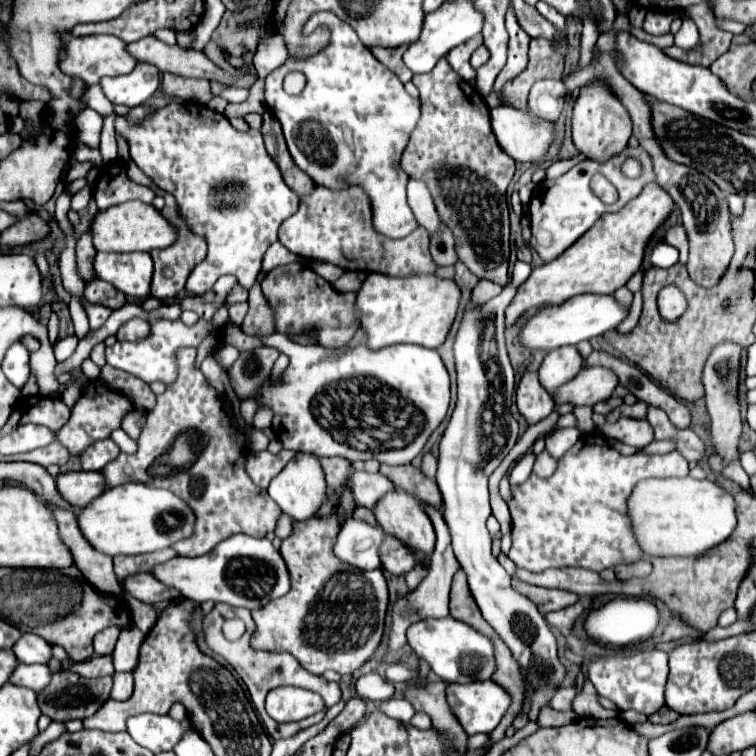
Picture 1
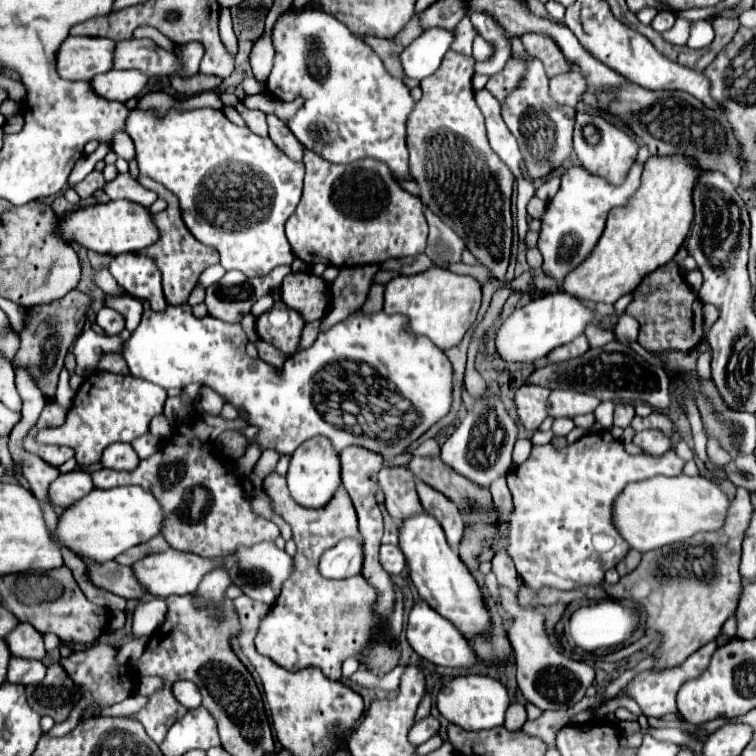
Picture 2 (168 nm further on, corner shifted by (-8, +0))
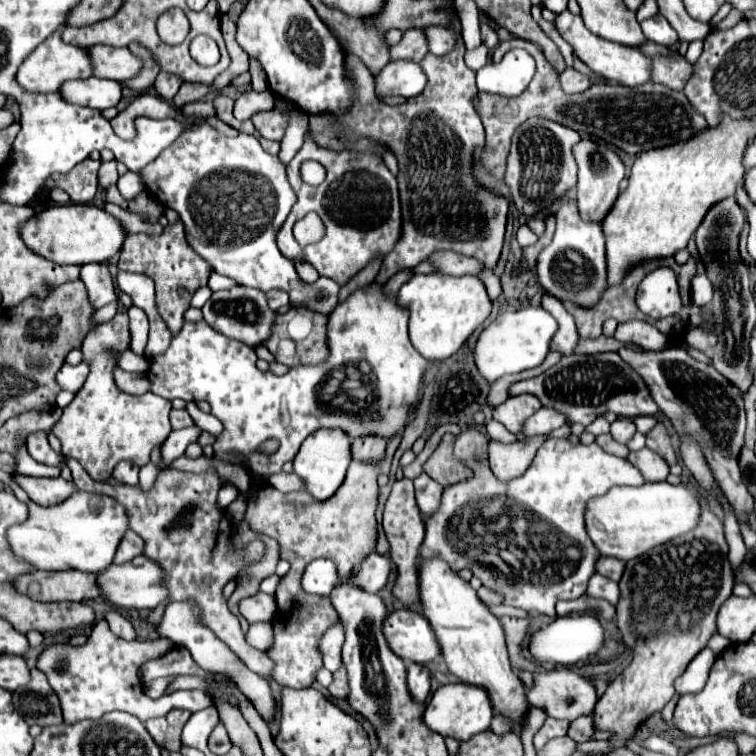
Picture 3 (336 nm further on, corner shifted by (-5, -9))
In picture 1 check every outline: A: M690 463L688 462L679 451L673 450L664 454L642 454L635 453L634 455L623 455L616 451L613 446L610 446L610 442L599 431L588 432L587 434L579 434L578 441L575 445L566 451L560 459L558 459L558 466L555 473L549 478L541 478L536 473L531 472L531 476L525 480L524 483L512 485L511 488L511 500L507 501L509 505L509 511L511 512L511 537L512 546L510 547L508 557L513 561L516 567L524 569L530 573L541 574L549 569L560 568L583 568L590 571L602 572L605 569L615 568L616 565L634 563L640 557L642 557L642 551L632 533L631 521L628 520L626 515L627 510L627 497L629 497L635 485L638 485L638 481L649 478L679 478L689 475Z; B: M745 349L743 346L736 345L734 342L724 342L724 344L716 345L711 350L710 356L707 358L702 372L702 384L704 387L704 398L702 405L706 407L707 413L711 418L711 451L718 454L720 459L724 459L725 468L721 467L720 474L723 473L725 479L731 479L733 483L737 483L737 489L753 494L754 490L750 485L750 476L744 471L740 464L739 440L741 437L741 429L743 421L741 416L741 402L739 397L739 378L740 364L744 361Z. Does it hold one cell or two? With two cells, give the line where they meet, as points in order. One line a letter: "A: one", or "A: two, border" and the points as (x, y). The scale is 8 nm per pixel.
A: one
B: one

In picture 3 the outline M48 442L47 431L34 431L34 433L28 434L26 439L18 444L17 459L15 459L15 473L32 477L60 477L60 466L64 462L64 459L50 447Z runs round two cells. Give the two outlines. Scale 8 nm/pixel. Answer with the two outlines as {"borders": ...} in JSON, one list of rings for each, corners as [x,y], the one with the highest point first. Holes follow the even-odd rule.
{"borders":[[[[34,431],[25,440],[27,451],[31,458],[43,465],[60,467],[64,462],[57,452],[48,444],[47,431]]],[[[24,441],[18,444],[15,466],[15,473],[24,474],[25,476],[56,478],[60,477],[61,474],[60,467],[43,465],[36,462],[34,458],[31,458],[28,454],[26,443],[24,443]]]]}

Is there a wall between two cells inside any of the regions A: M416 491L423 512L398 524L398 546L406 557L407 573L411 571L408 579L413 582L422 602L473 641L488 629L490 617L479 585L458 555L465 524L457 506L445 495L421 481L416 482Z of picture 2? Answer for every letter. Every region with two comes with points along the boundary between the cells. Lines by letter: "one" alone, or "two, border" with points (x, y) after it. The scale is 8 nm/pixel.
A: two, border (423, 512), (430, 514), (438, 522), (446, 542), (457, 552)

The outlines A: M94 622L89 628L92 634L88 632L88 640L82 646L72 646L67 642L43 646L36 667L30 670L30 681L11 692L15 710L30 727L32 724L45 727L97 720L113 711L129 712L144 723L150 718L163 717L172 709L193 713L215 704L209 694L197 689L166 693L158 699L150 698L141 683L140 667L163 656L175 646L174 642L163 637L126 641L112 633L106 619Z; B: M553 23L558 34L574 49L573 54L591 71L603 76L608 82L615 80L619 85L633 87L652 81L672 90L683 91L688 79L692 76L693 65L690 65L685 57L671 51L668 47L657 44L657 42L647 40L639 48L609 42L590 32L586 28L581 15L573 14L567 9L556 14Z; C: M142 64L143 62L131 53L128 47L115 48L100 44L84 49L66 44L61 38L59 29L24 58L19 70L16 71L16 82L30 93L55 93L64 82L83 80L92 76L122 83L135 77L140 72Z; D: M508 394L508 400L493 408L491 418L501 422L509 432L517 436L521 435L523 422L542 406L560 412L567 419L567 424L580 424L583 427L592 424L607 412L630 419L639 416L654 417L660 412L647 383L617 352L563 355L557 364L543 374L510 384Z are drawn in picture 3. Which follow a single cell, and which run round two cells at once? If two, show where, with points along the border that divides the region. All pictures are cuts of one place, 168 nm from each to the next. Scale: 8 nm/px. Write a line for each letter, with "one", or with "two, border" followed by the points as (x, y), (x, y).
A: two, border (35, 668), (44, 674), (49, 686), (57, 697), (63, 722)
B: two, border (638, 49), (648, 58), (651, 80)
C: two, border (85, 48), (90, 57), (92, 75)
D: two, border (510, 397), (519, 393), (532, 393), (542, 405)

